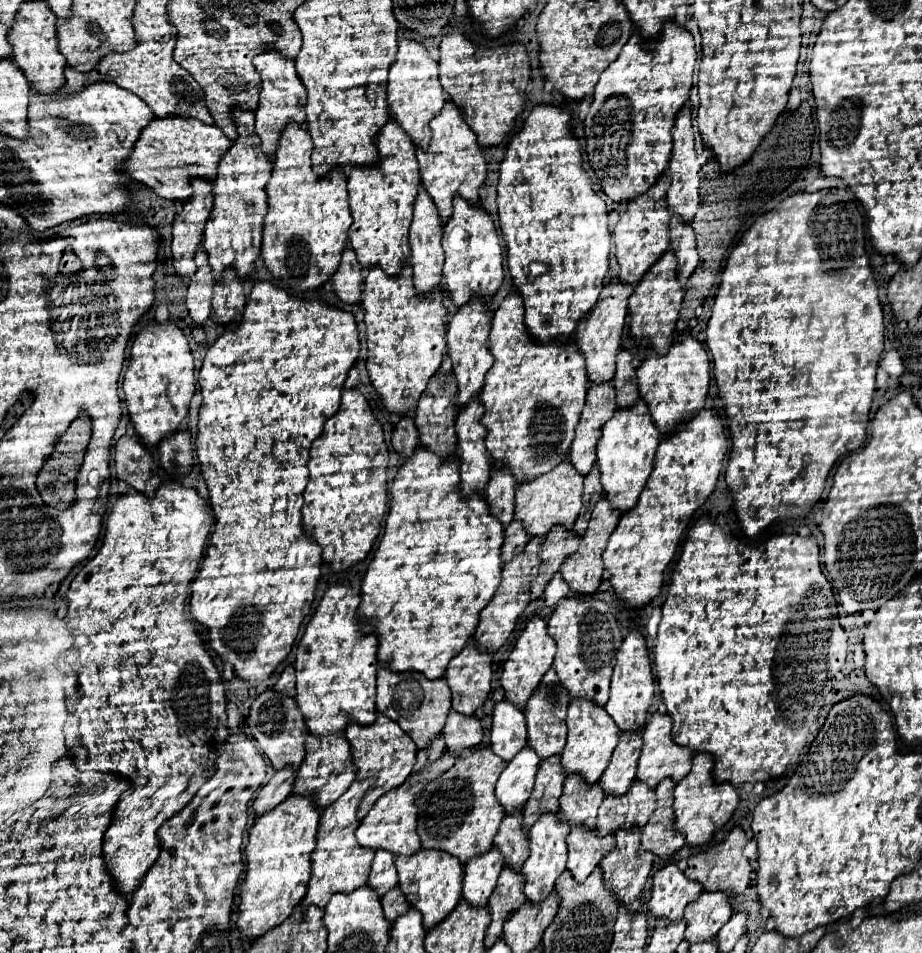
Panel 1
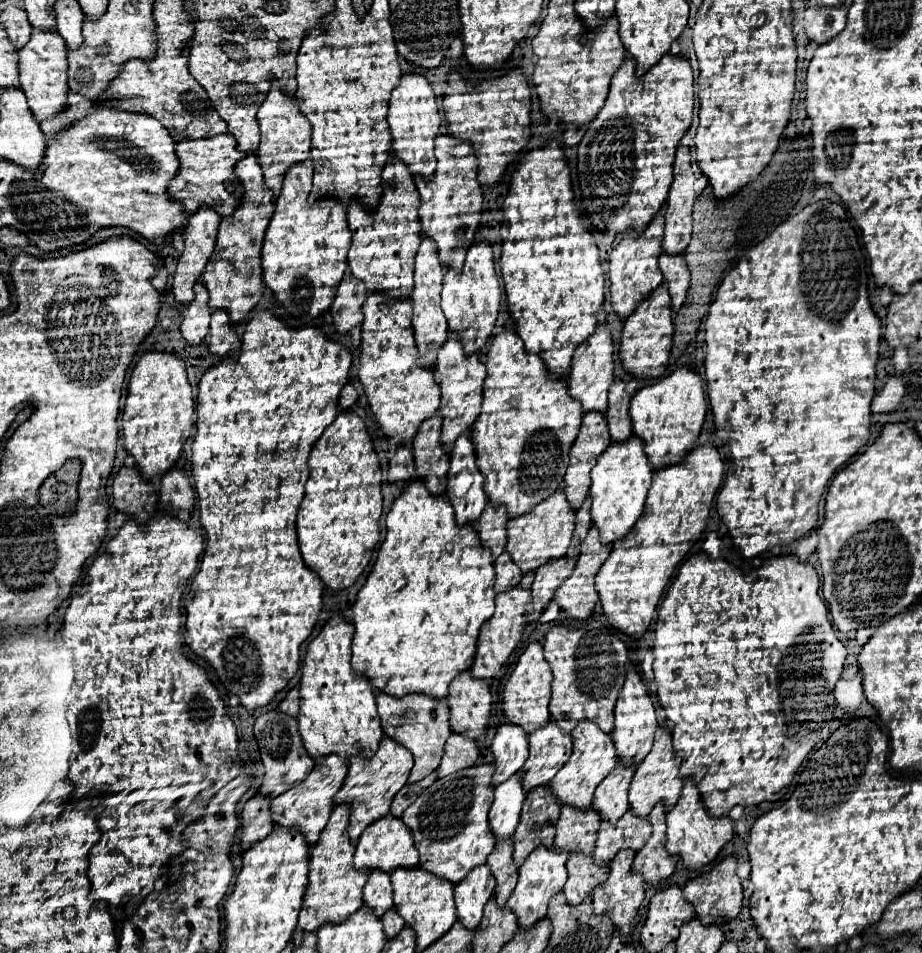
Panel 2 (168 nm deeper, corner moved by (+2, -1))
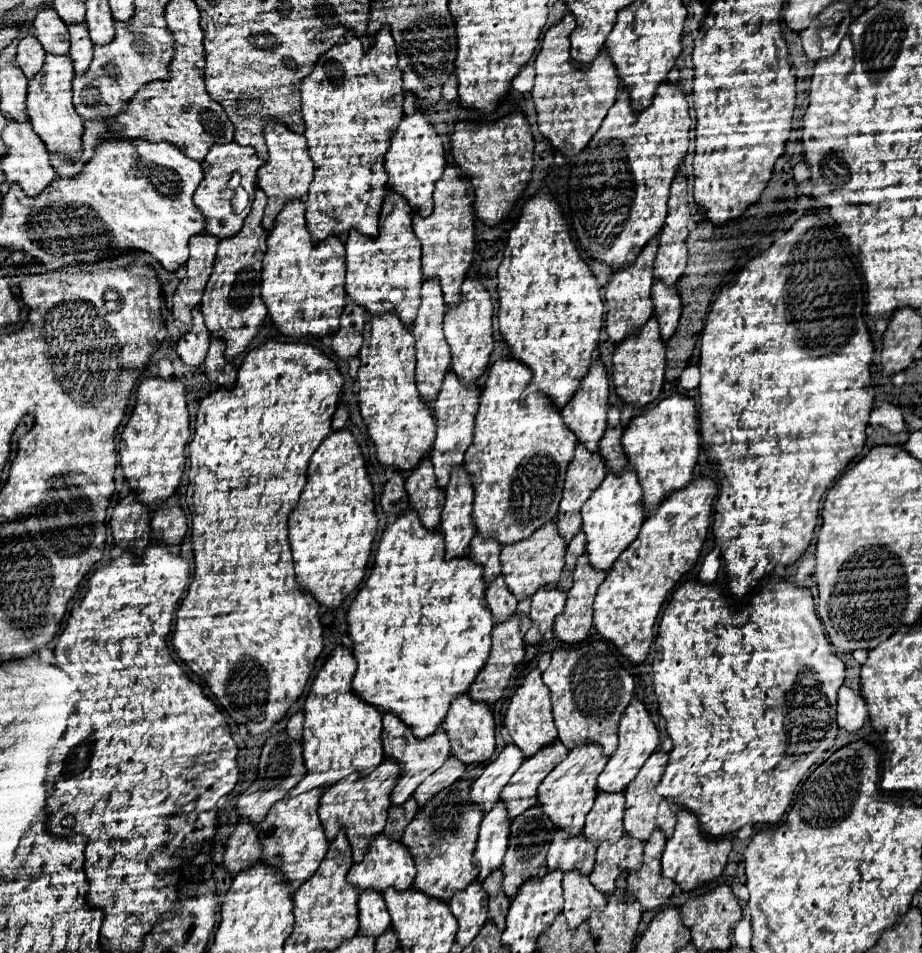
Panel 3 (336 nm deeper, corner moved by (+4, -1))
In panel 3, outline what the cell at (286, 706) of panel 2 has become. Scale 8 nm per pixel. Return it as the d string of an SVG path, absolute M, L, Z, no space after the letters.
M297 711L297 713L293 713L293 715L289 717L285 731L289 733L289 737L301 741L301 731L303 731L303 713L301 713L301 711Z

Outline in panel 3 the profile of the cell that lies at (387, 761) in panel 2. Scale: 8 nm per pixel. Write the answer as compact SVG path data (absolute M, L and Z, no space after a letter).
M383 759L383 763L379 767L375 767L375 771L371 771L369 775L361 777L359 773L353 773L345 779L337 781L335 785L327 787L325 793L321 795L319 817L323 821L325 835L327 835L327 839L333 839L337 835L337 829L343 827L347 833L347 839L351 843L355 863L363 859L369 839L379 835L385 827L387 811L391 807L391 791L395 789L395 783L399 783L399 771L403 771L403 767L399 767L399 763L391 763L391 759Z

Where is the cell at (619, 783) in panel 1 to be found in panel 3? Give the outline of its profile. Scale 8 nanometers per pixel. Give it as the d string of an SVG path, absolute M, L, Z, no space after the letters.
M599 791L593 809L587 813L583 835L591 839L595 845L599 845L601 841L615 843L625 833L623 809L625 809L625 795L621 791L619 793Z

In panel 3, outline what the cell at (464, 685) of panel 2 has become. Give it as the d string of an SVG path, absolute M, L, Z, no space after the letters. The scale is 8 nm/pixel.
M467 693L455 697L443 719L443 729L447 731L451 741L451 755L459 757L463 763L483 763L491 759L495 751L495 723L491 707L487 703L475 703Z

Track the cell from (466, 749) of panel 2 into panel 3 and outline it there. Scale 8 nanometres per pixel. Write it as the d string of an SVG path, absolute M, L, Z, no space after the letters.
M449 755L443 763L443 767L439 767L439 771L435 771L433 775L429 775L429 779L417 787L415 791L415 799L419 803L419 807L423 807L435 793L439 793L441 789L445 789L447 785L451 785L453 781L457 781L463 773L465 773L467 765L459 759L455 759L455 755Z

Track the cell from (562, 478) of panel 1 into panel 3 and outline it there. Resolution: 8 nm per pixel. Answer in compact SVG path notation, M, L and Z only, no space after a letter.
M551 519L551 523L545 523L545 527L539 527L535 535L521 539L519 543L509 543L501 549L501 565L503 565L503 577L507 587L517 599L523 599L527 595L533 595L539 587L555 587L559 583L559 575L565 565L565 549L567 543L559 535L557 521Z

